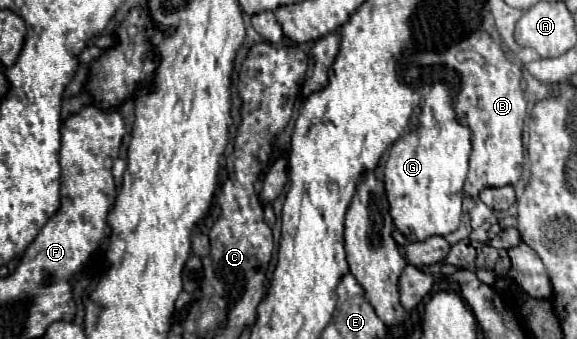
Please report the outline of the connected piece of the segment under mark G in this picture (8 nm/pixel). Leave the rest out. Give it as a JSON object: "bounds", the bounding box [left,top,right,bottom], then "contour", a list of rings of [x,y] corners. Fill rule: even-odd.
{"bounds":[384,83,472,241],"contour":[[[434,83],[424,99],[416,127],[400,137],[390,147],[390,157],[384,169],[384,183],[390,201],[390,215],[394,225],[406,235],[408,241],[424,241],[432,235],[448,235],[458,229],[462,217],[464,181],[468,173],[468,159],[472,153],[472,131],[464,125],[454,109],[454,95],[448,83]]]}

